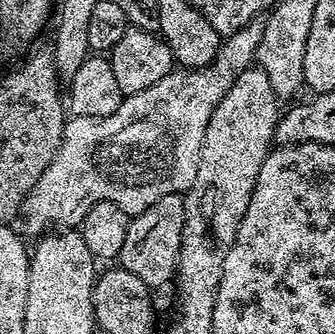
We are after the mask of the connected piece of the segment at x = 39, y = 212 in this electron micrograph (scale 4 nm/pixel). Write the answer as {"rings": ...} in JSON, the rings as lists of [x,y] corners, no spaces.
{"rings":[[[257,19],[238,32],[227,34],[220,42],[218,55],[209,65],[166,74],[158,79],[158,83],[154,83],[154,87],[125,96],[114,115],[69,116],[64,122],[64,138],[50,167],[42,171],[42,179],[34,183],[30,195],[26,195],[24,200],[24,229],[32,239],[57,227],[79,227],[86,211],[90,211],[94,203],[118,203],[122,211],[135,215],[146,211],[150,203],[158,203],[162,195],[187,193],[194,183],[194,175],[198,175],[198,159],[202,151],[202,135],[206,135],[206,123],[210,123],[214,107],[218,107],[222,95],[230,91],[230,83],[234,83],[240,72],[255,62],[255,49],[262,39],[263,27],[264,21]]]}

